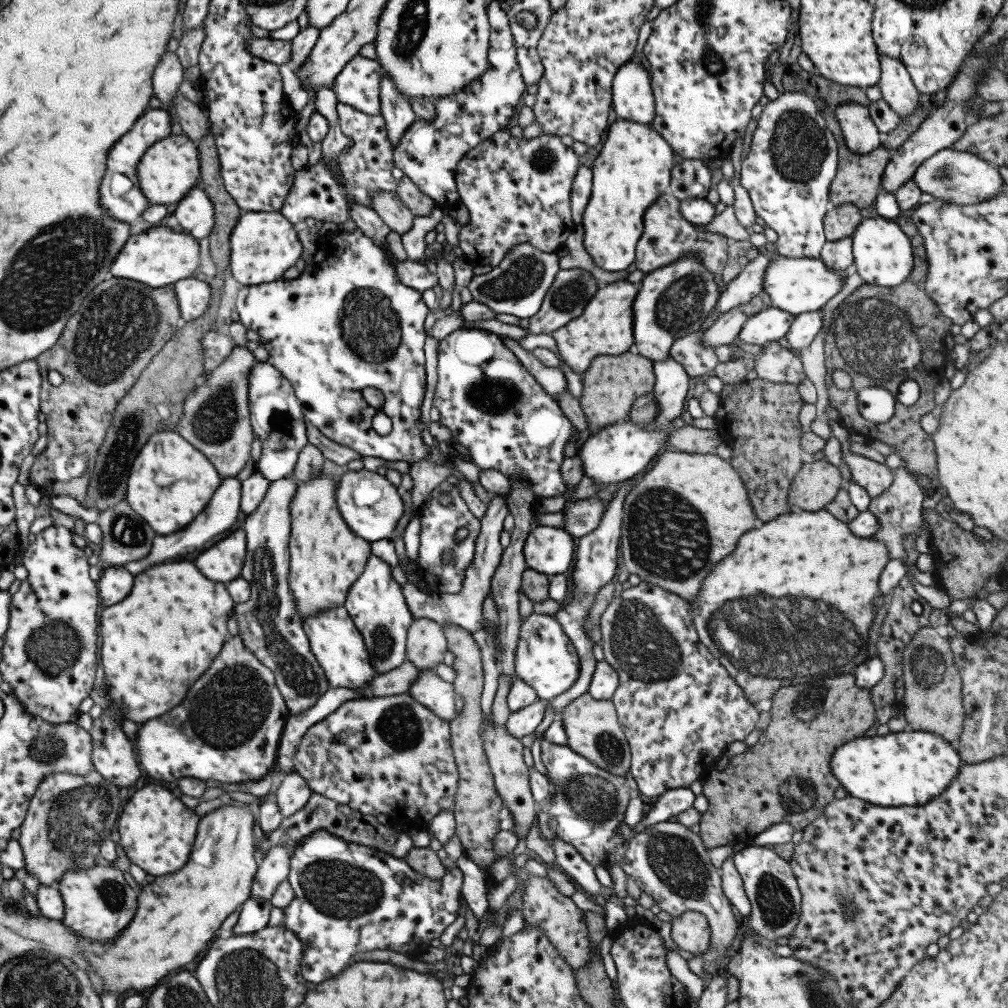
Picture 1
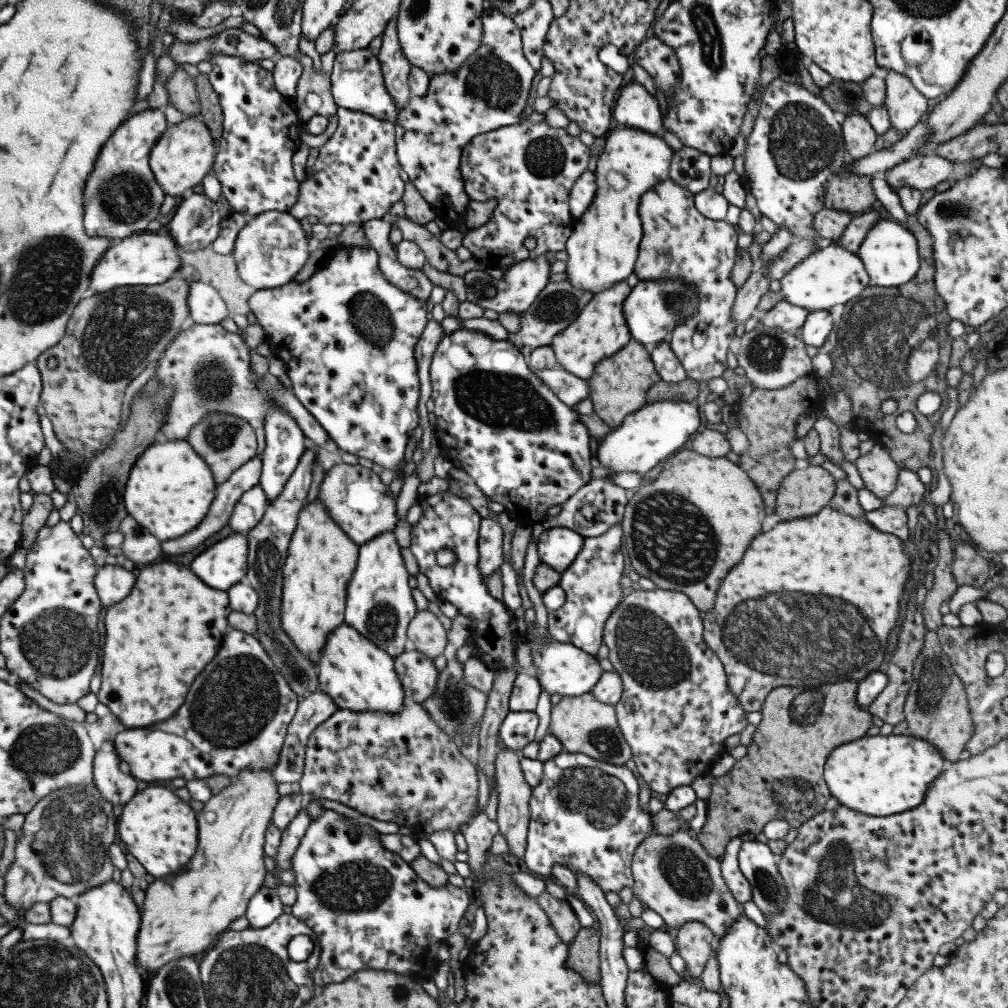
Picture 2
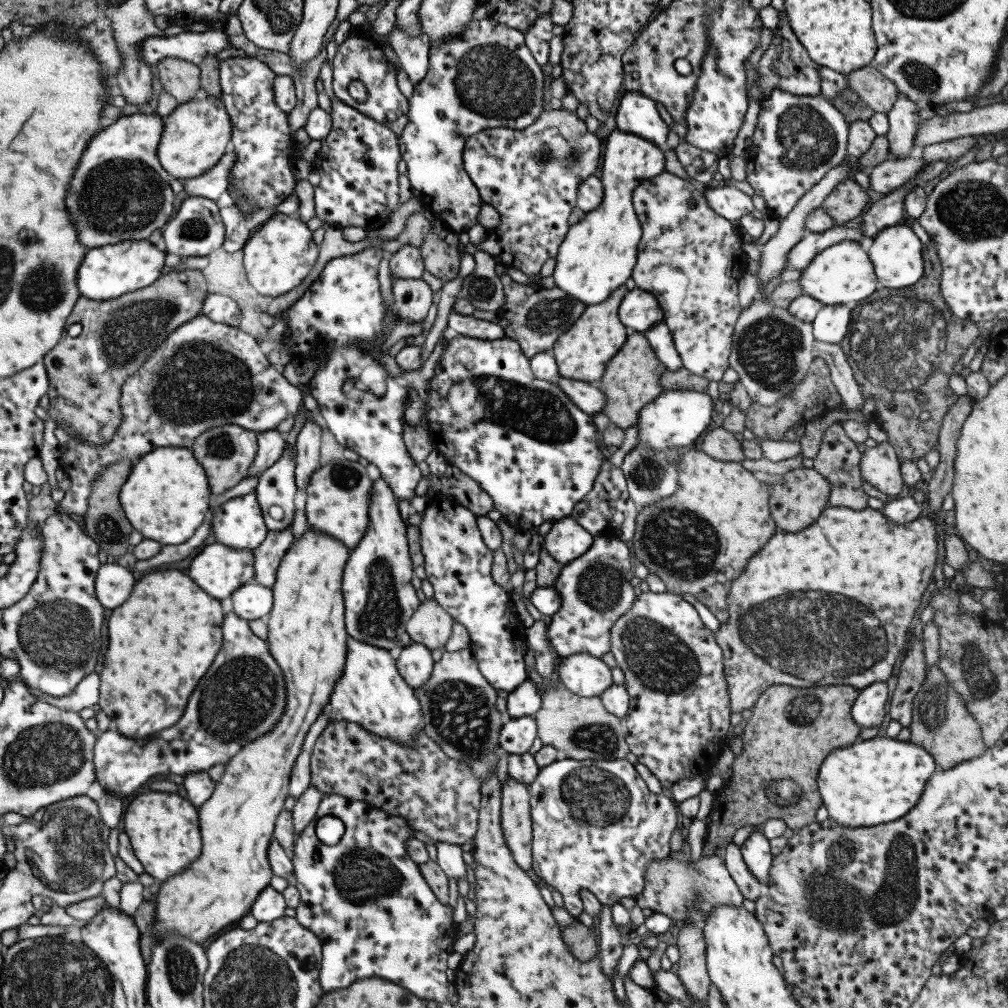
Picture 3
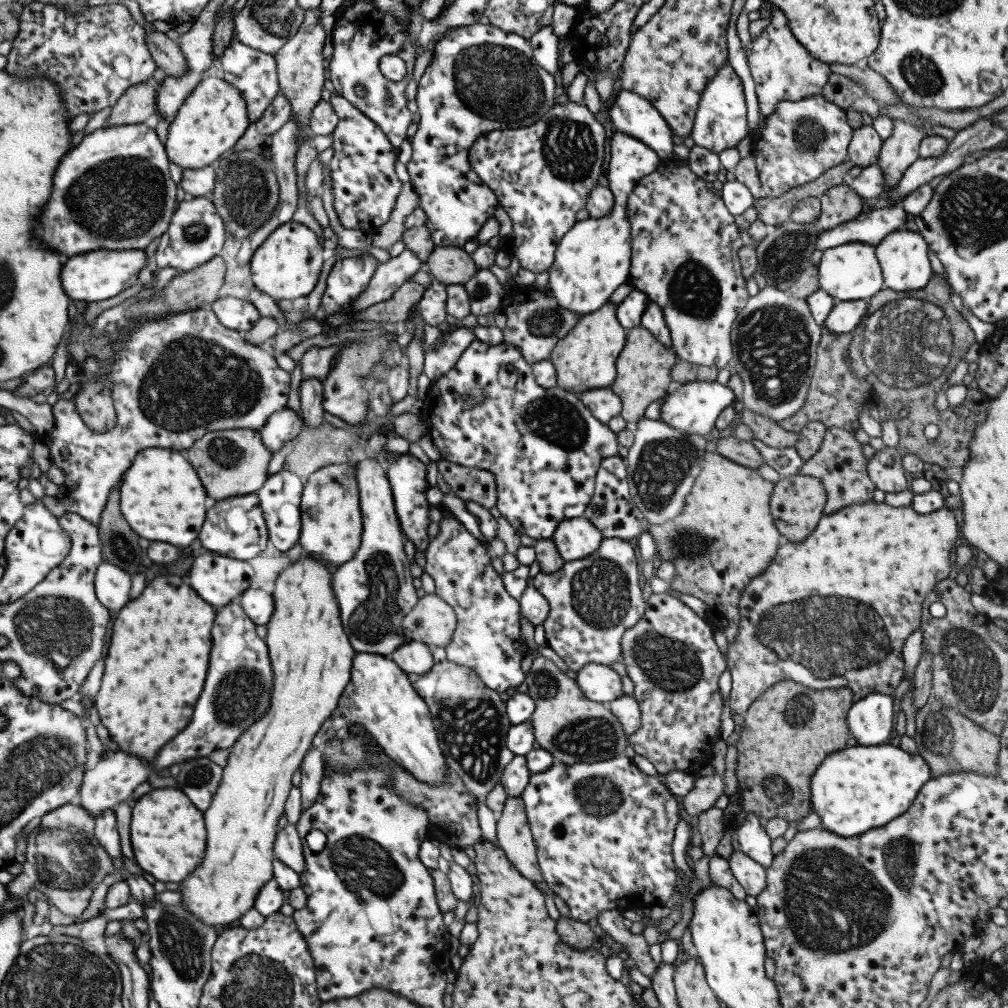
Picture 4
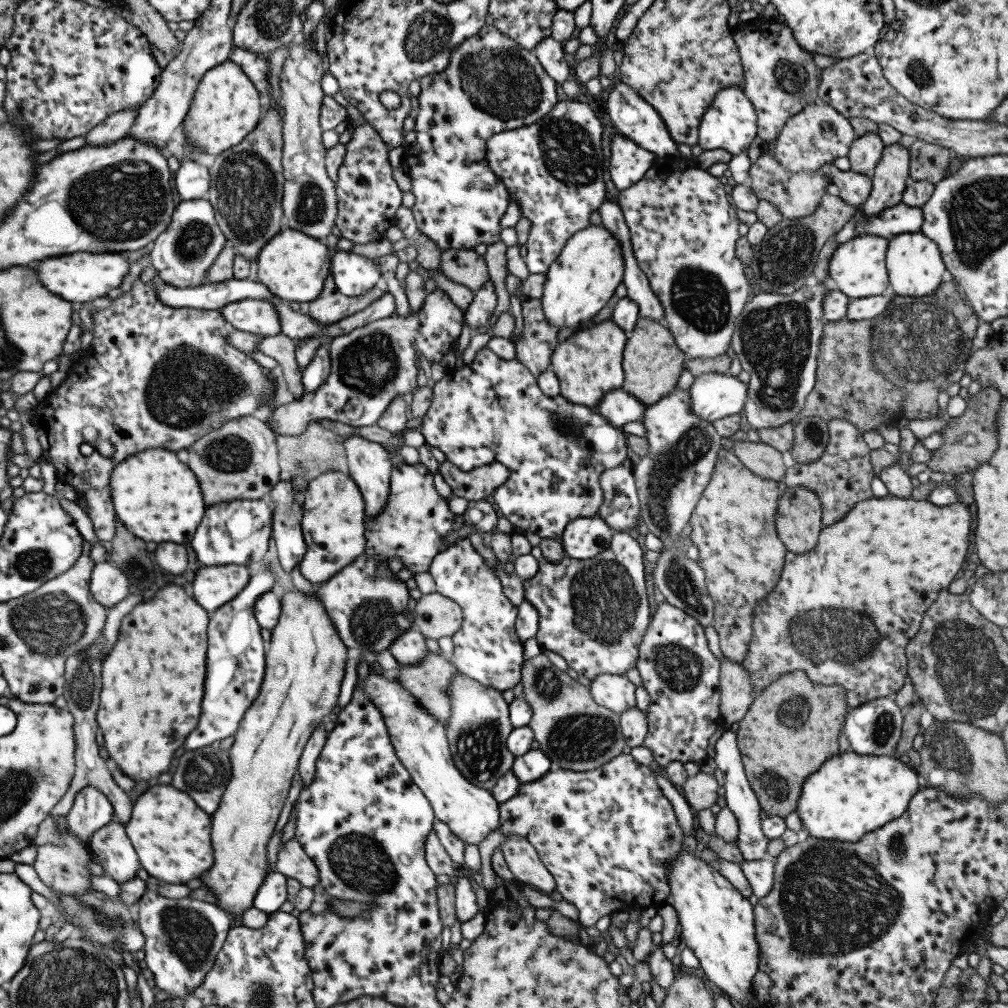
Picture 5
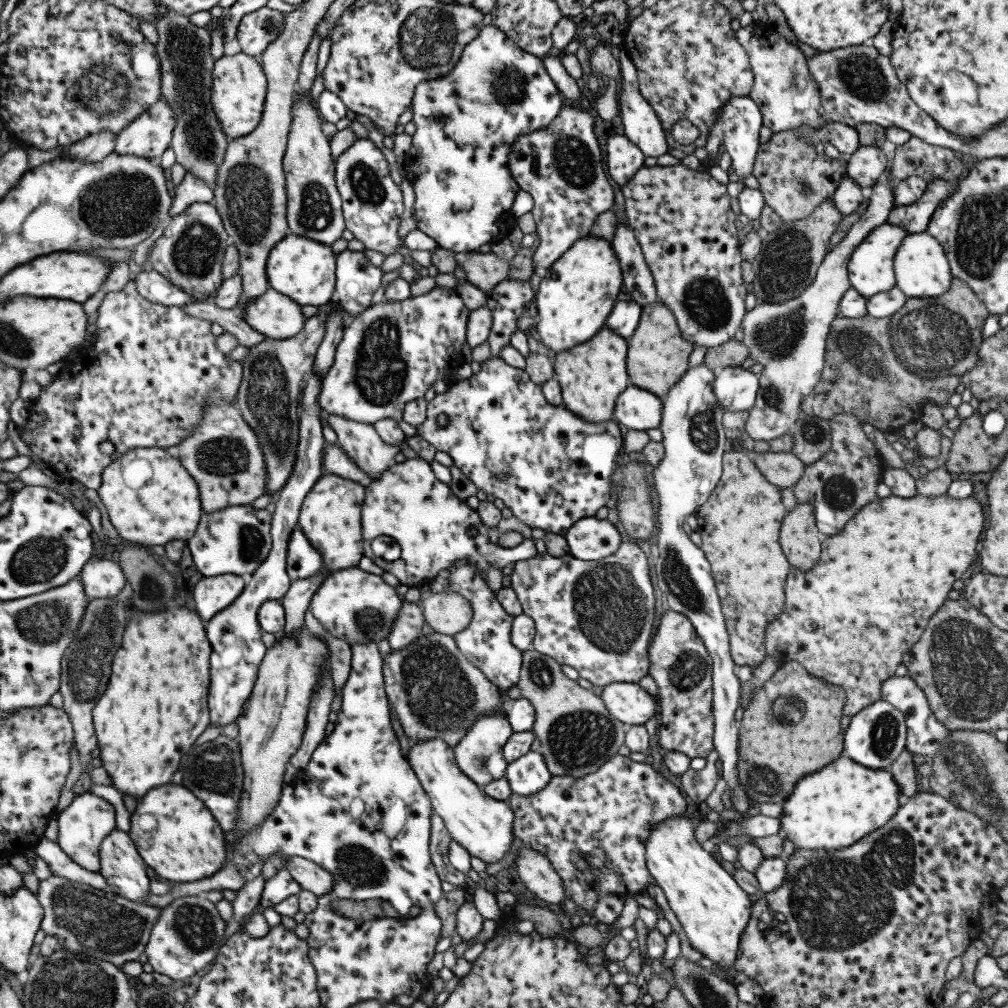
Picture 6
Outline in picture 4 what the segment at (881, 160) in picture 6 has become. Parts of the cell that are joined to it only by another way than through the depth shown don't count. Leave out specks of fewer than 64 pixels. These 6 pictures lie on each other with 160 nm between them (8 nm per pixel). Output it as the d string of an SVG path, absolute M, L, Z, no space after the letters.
M861 126L852 132L846 159L853 166L867 168L876 163L881 144L881 138L871 126Z

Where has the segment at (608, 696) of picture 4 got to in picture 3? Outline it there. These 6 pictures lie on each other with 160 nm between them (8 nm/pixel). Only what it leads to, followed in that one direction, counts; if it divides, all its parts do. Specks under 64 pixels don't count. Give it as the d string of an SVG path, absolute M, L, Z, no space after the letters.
M589 654L559 657L559 682L580 697L599 697L612 684L610 669L601 659Z

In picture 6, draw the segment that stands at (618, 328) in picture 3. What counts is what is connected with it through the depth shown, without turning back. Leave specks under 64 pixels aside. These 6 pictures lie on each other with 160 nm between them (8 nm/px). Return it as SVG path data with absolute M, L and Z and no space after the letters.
M603 326L589 340L555 354L553 378L559 383L562 406L568 413L587 422L612 420L617 395L630 385L626 373L625 341Z

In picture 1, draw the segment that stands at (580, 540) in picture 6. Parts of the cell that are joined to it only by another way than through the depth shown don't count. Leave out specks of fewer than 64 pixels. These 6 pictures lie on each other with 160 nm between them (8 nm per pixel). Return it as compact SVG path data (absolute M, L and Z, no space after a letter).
M539 524L532 526L522 546L526 568L548 576L565 573L571 564L571 554L571 534L563 529Z

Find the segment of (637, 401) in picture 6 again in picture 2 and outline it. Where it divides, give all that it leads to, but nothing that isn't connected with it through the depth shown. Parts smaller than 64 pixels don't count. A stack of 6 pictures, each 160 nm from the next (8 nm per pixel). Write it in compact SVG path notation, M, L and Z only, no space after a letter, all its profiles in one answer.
M559 368L534 371L553 394L569 408L575 408L580 400L588 397L588 384L585 379L577 378L570 372Z

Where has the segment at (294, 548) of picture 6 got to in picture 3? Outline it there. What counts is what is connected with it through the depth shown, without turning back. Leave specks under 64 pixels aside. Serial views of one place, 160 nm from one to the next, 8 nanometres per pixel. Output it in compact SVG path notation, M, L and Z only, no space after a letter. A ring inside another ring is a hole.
M285 442L285 448L279 458L268 469L259 474L253 492L259 503L262 519L267 529L278 531L285 527L290 528L295 491L294 460L291 459L291 453L289 453ZM271 506L281 508L283 516L280 520L274 520L267 513Z

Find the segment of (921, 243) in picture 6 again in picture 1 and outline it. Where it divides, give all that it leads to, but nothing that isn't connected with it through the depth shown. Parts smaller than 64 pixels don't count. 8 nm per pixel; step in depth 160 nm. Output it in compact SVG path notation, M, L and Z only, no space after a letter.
M883 217L863 218L851 233L852 265L865 284L875 286L897 286L901 284L913 267L912 246L903 231L889 219Z

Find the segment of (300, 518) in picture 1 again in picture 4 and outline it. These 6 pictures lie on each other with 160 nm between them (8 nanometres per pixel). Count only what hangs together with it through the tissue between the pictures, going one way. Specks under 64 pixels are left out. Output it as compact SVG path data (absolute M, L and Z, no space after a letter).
M301 554L297 560L293 562L289 561L287 566L285 566L283 570L280 570L280 573L274 580L273 592L271 593L273 599L273 614L271 614L271 618L269 618L269 622L267 622L267 638L265 638L265 645L271 665L271 674L273 674L270 703L267 712L265 712L259 720L250 724L249 728L245 730L239 739L230 747L226 763L222 767L219 784L211 797L209 808L203 812L205 830L207 830L205 858L203 858L203 862L201 862L185 880L179 882L179 888L181 888L181 890L177 890L177 893L181 896L180 905L189 912L189 914L198 918L203 924L209 924L215 926L215 928L219 928L223 926L223 924L229 924L229 922L237 920L246 910L249 910L253 906L259 890L272 878L272 860L274 859L272 844L274 836L276 835L275 826L277 826L277 820L279 820L281 814L284 813L284 802L292 787L291 774L300 768L301 761L311 746L313 735L319 730L321 723L333 712L333 709L336 708L337 701L343 689L345 689L345 686L349 683L352 656L355 652L351 649L347 636L345 636L340 624L337 601L332 591L332 571L333 568L330 568L330 566L326 565L323 561L318 561L317 559L309 558L305 554Z

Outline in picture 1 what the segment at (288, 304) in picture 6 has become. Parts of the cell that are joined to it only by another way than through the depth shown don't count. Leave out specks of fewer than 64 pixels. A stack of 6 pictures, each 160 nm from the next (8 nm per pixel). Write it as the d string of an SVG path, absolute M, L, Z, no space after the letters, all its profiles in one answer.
M191 276L172 285L182 322L200 317L205 312L210 299L210 286L207 283Z

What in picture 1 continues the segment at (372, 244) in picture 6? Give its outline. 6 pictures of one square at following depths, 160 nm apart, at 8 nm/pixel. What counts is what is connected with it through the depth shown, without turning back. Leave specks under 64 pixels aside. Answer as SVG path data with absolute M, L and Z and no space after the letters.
M337 103L337 120L343 136L349 138L353 144L340 150L337 154L337 170L340 180L334 178L333 173L323 159L317 166L306 166L294 175L291 190L285 196L279 214L283 215L292 225L313 218L322 222L338 224L347 220L349 204L371 207L371 194L373 192L391 192L396 194L397 180L391 177L393 169L393 145L387 141L387 132L384 130L384 120L380 114L365 114L355 110L352 106Z

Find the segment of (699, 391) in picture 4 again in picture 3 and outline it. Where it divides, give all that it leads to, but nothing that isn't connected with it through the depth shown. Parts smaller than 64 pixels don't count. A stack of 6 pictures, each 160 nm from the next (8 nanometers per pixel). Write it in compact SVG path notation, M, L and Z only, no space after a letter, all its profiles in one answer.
M665 390L639 410L636 420L637 443L634 446L642 446L642 448L648 446L651 450L665 450L672 448L672 446L685 446L687 448L707 428L715 407L709 395L704 392Z

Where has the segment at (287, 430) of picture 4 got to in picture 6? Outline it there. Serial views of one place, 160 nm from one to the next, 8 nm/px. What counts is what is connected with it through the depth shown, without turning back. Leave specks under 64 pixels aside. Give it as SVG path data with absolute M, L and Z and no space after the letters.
M439 286L419 296L409 296L397 302L386 300L383 304L367 307L342 330L333 364L320 382L317 403L321 411L365 424L373 424L381 419L399 422L407 402L423 397L435 380L443 380L443 376L453 379L453 372L461 364L467 363L461 353L461 346L466 342L469 311L455 289Z

